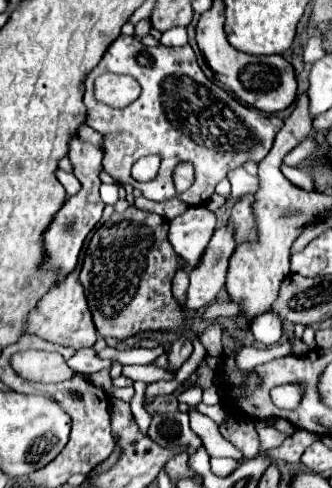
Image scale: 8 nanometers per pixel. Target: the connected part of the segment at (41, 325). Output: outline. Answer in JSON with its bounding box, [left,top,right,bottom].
[24,269,98,349]

